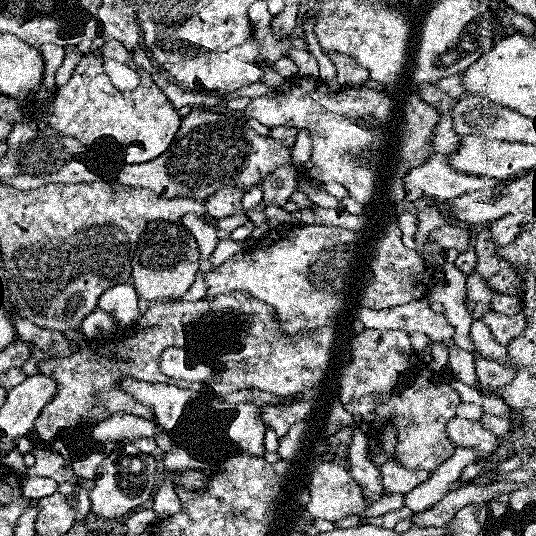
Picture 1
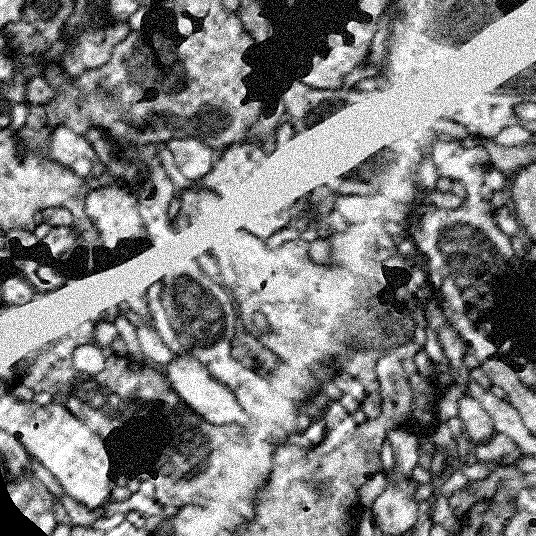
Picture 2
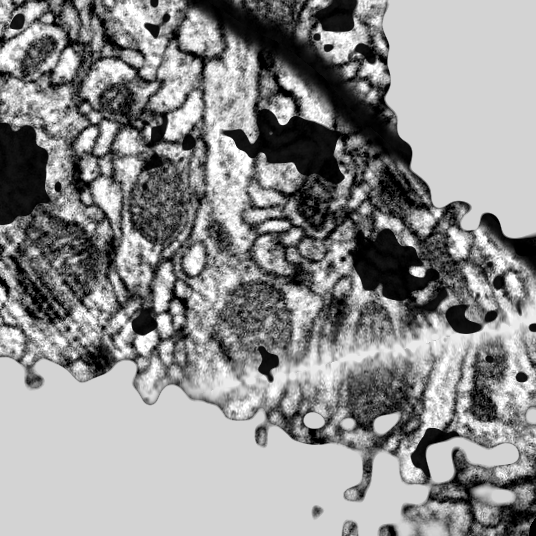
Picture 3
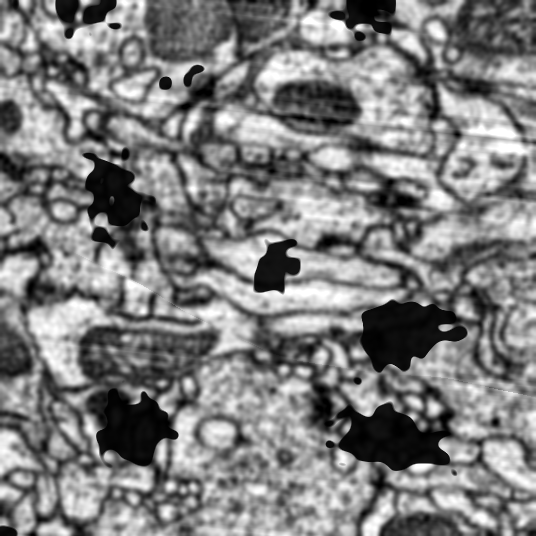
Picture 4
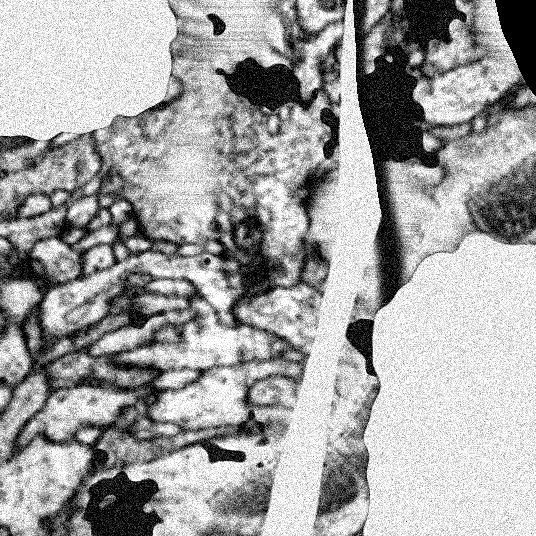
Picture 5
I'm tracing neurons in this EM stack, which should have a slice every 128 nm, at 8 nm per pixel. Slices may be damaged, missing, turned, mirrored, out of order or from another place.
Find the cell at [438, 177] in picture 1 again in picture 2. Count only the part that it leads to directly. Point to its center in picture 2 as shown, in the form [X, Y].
[508, 421]

